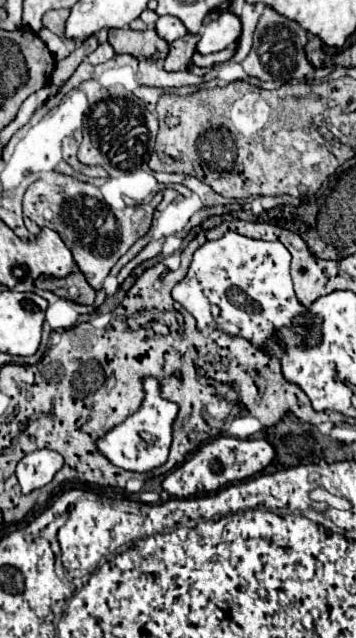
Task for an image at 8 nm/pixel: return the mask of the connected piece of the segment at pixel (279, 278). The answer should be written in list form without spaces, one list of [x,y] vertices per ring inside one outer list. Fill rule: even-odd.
[[[227,231],[221,239],[207,241],[195,251],[189,273],[173,289],[173,299],[197,319],[199,329],[217,327],[261,345],[275,325],[289,325],[303,311],[293,291],[289,263],[291,255],[281,241],[257,241]]]

